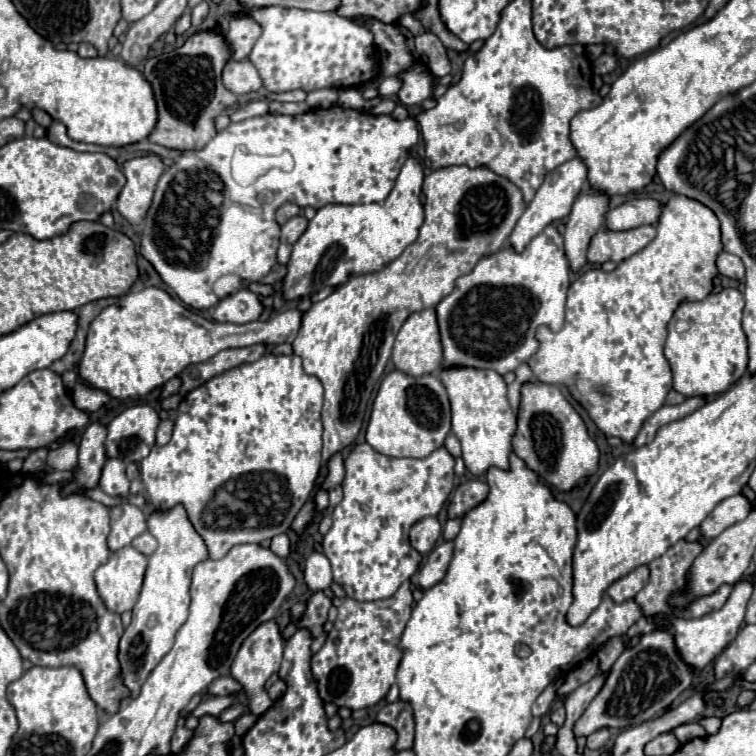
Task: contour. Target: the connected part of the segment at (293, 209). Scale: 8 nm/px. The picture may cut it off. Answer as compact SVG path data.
M285 203L285 205L281 205L281 207L277 209L277 223L283 225L287 219L291 219L291 217L295 217L295 215L299 215L299 213L301 213L301 207L299 207L299 205Z

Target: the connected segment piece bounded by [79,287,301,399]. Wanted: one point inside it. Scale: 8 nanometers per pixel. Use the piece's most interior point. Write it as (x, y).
(136, 345)

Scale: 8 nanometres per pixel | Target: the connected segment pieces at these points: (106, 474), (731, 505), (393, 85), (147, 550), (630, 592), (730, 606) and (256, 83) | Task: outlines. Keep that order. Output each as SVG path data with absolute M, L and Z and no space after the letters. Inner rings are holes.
M107 459L99 477L99 487L117 497L125 497L129 493L129 479L125 477L125 463L121 459Z
M733 495L723 499L711 515L707 515L707 519L701 523L701 535L705 541L715 539L719 533L723 533L727 527L731 527L733 523L743 521L751 511L751 503L745 495Z
M389 77L379 85L379 95L381 97L395 97L401 87L401 81L397 77Z
M145 531L145 533L141 533L139 537L135 537L131 545L133 545L137 551L141 551L143 555L151 555L151 553L155 551L155 547L157 547L157 539L155 539L149 531Z
M641 565L635 571L627 573L625 577L617 579L615 583L611 583L607 593L611 595L611 599L615 603L621 603L621 601L633 599L645 587L647 581L649 581L649 569L647 569L647 565Z
M739 581L733 585L731 595L721 609L711 611L709 615L703 615L699 619L687 619L687 621L673 619L673 635L675 635L677 649L683 655L683 661L695 669L695 673L699 673L713 657L717 657L735 639L735 635L743 623L745 607L751 599L751 591L753 591L753 585L749 581Z
M249 59L229 61L223 69L223 85L235 95L243 95L259 91L263 87L263 79L259 79L259 73Z

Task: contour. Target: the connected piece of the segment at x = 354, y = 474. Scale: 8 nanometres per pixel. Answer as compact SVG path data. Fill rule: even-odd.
M367 443L351 449L345 459L345 497L333 509L333 525L321 541L333 567L333 581L345 589L347 597L357 601L387 599L419 571L423 557L411 547L409 529L419 519L443 509L455 485L453 465L455 457L445 447L423 459L389 459Z

